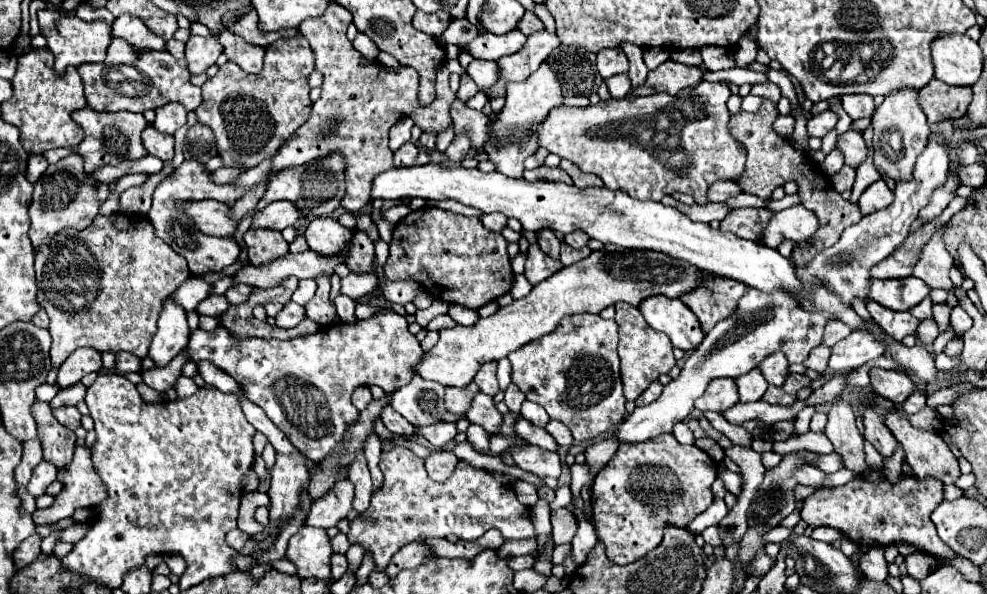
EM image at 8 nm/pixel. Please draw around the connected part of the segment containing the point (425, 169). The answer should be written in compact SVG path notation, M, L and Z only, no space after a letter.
M424 164L410 168L390 168L374 178L372 200L400 200L400 198L424 198L424 200L458 200L466 206L482 212L500 212L506 218L520 220L524 230L550 228L560 234L584 230L590 238L604 244L616 244L624 248L648 248L670 254L672 258L686 260L702 270L708 270L722 278L734 278L762 292L782 288L796 298L802 296L802 284L794 274L794 266L778 250L768 248L754 240L738 238L732 232L714 230L708 224L694 222L676 208L664 206L652 200L638 200L622 190L602 188L576 188L560 182L528 182L524 178L510 180L500 172L480 172L478 168Z

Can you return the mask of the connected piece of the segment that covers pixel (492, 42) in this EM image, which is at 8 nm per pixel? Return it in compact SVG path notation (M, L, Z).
M512 30L512 32L502 34L502 36L496 36L496 34L478 34L462 50L472 54L474 58L498 60L502 56L518 52L524 46L524 42L526 42L526 36L520 30Z

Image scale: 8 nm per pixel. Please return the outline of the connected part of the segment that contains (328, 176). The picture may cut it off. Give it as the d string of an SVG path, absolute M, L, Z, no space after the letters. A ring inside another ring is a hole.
M332 152L332 156L328 156L328 158L308 162L304 166L284 168L284 170L278 170L276 174L272 174L272 178L268 180L268 190L266 190L264 198L257 204L253 214L262 210L264 206L268 206L270 202L288 200L288 202L296 204L308 218L316 218L316 216L332 214L340 206L342 196L344 196L344 158L340 152Z

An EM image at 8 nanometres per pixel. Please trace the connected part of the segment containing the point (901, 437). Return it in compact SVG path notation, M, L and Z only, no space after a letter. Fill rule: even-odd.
M890 412L884 418L884 424L890 428L890 432L894 434L894 438L900 442L900 446L904 448L906 454L906 462L910 464L912 472L916 478L936 478L942 484L954 484L956 478L960 476L960 468L958 468L958 460L954 458L954 454L950 452L950 448L946 446L946 442L938 436L938 432L934 430L922 430L922 428L914 428L906 416L900 416L900 412Z

